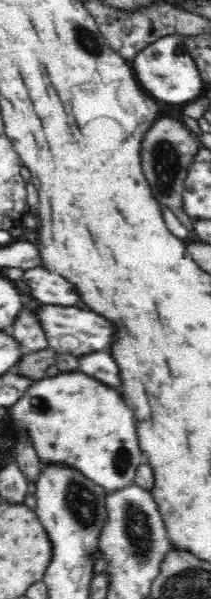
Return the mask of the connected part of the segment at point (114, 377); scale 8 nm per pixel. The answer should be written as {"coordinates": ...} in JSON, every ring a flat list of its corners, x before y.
{"coordinates":[[107,350,91,352,78,358,80,370,88,376,99,378,100,382,105,382,109,386,119,384,119,368,115,364,115,359]]}

